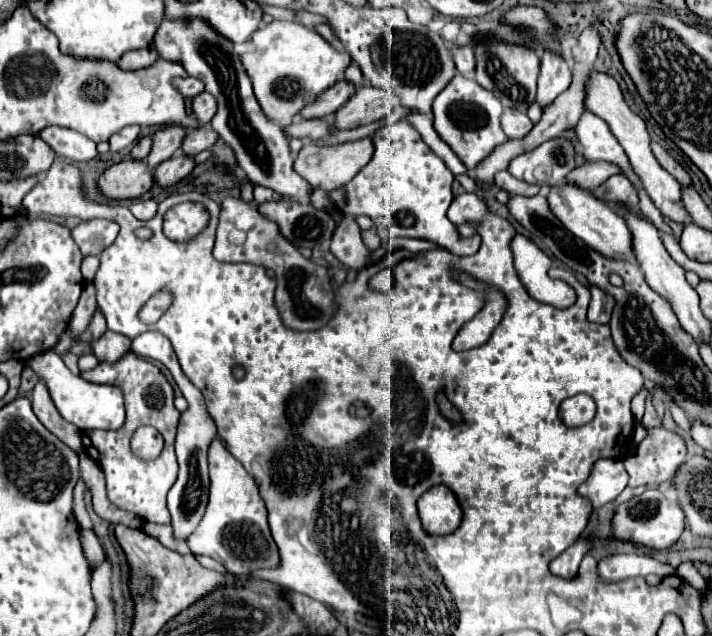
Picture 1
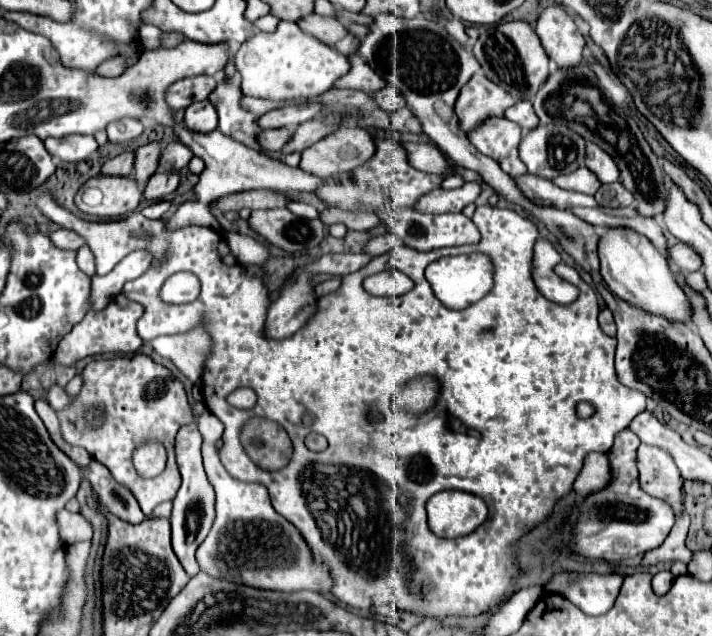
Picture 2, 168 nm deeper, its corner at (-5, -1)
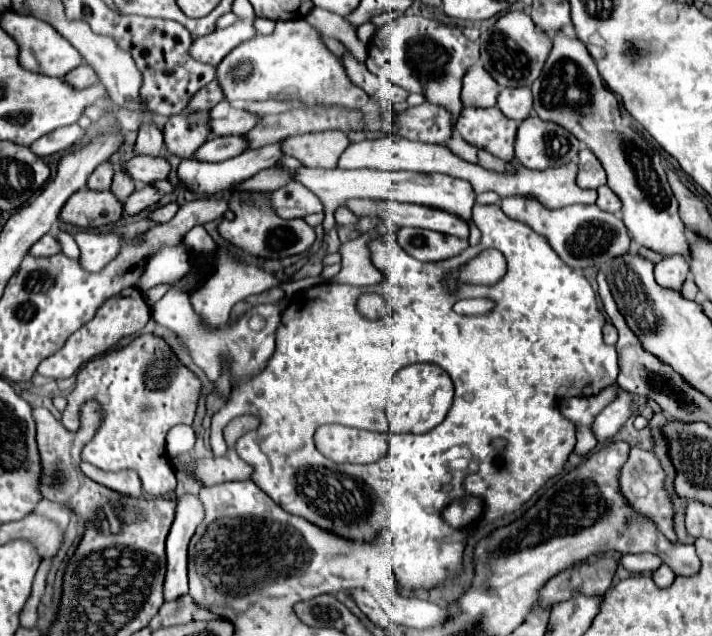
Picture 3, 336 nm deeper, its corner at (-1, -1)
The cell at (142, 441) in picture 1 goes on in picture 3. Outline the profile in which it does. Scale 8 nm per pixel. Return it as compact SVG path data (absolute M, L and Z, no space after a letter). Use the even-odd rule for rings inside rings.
M81 463L81 469L95 483L107 485L107 489L115 489L117 493L123 493L127 497L141 497L143 495L139 475L133 469L119 471L119 473L105 473L105 471L93 467L91 463Z

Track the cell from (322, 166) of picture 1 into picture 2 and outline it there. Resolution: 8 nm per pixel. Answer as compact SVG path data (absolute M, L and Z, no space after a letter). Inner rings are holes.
M341 127L301 153L299 167L317 177L361 167L373 157L373 139L361 127Z

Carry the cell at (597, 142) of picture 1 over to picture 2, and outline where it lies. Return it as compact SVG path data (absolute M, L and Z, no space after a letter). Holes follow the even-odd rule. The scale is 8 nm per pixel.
M587 143L585 165L589 167L591 173L595 173L595 177L599 177L601 183L619 181L619 169L617 169L615 161L595 143Z

